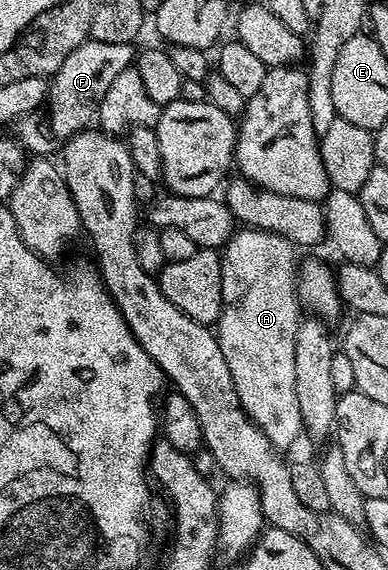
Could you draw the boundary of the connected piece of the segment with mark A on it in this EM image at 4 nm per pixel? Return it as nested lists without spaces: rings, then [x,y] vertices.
[[[240,229],[229,239],[228,244],[222,248],[220,264],[222,265],[222,305],[224,308],[220,311],[220,322],[215,328],[217,339],[220,341],[222,357],[226,357],[226,366],[230,369],[230,377],[234,377],[234,389],[238,393],[240,408],[247,413],[248,418],[252,420],[257,431],[277,449],[285,449],[296,438],[301,438],[304,430],[302,413],[298,413],[298,393],[294,393],[294,337],[300,328],[302,312],[298,304],[296,293],[296,276],[298,274],[298,254],[297,248],[291,239],[274,234],[273,231],[257,231],[255,229]]]

